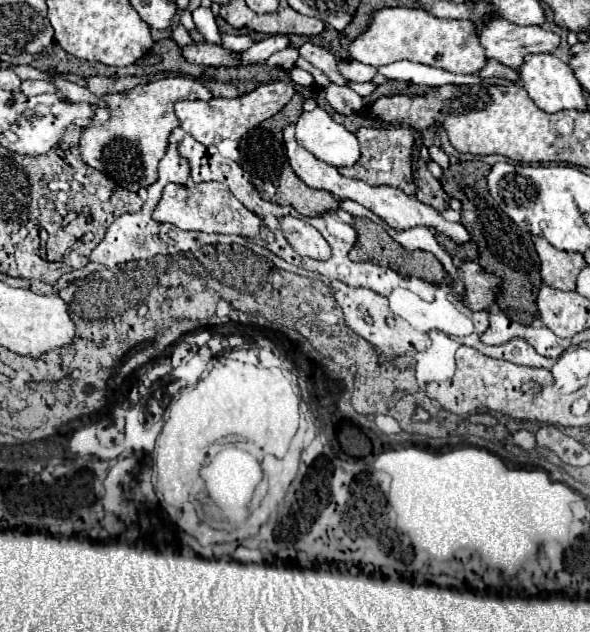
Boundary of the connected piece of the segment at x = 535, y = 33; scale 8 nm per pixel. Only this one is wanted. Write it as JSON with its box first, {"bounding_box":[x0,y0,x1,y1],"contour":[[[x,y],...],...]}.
{"bounding_box":[477,20,559,68],"contour":[[[495,20],[485,26],[479,26],[477,36],[479,36],[479,44],[485,50],[485,56],[493,58],[509,68],[519,68],[523,62],[523,56],[529,52],[555,52],[555,48],[559,46],[557,34],[547,32],[541,26],[517,26],[507,20]]]}

